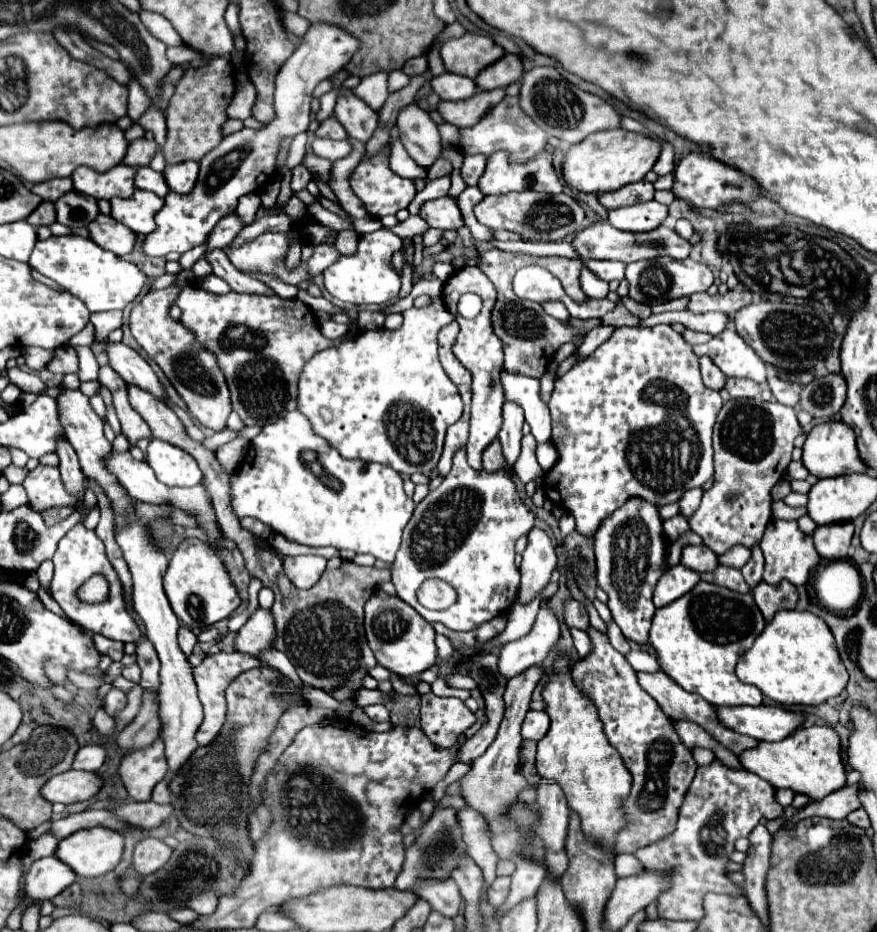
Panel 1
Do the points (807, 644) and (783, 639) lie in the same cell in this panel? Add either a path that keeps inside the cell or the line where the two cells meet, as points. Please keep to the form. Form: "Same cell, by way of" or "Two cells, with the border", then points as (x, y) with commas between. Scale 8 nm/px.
Same cell, by way of (788, 644)

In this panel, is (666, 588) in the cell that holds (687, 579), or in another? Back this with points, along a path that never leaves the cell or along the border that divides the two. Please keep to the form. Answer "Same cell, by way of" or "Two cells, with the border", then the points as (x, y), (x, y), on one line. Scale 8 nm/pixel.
Same cell, by way of (687, 586), (666, 594)

